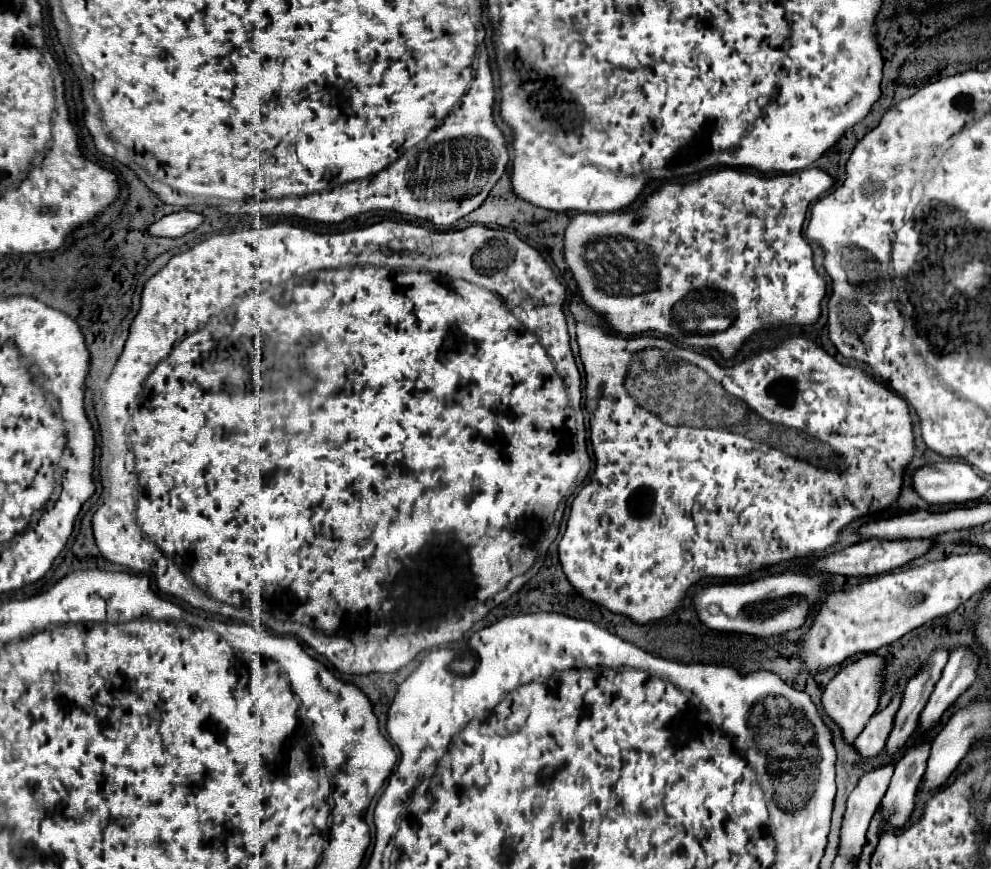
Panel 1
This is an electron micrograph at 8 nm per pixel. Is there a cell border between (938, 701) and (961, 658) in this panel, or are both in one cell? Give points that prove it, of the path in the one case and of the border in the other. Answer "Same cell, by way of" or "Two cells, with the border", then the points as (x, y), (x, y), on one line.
Same cell, by way of (942, 692)

